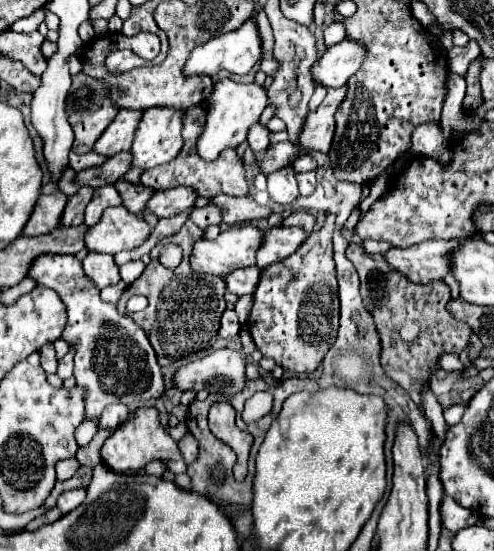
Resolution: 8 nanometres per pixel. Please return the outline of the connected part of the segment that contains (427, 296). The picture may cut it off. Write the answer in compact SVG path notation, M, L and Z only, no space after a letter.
M355 242L349 244L347 258L361 278L363 304L371 312L379 332L383 370L421 406L421 384L429 380L431 370L439 364L437 356L443 352L459 354L469 342L471 328L447 312L445 306L451 298L451 290L443 280L433 280L431 284L409 282L407 276L395 272L395 268L387 264L385 256L367 254L365 248Z

